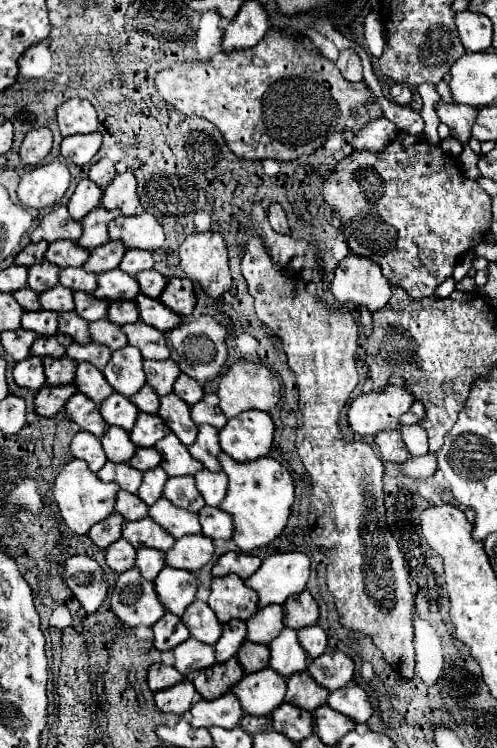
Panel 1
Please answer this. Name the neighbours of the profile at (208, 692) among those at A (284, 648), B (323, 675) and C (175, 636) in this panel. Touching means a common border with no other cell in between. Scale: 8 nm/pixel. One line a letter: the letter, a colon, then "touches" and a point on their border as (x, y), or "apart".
A: apart
B: apart
C: apart

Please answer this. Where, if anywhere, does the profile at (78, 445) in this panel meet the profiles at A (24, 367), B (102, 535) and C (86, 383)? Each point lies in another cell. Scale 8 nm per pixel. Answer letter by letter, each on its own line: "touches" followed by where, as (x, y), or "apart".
A: apart
B: apart
C: apart

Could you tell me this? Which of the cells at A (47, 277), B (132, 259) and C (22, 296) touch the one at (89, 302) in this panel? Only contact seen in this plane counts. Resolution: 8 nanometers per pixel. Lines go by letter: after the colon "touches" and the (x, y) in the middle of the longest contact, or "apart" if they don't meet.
A: apart
B: apart
C: apart

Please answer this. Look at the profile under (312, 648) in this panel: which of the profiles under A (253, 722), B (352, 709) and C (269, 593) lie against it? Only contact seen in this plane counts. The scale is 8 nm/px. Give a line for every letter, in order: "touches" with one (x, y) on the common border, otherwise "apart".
A: apart
B: apart
C: apart

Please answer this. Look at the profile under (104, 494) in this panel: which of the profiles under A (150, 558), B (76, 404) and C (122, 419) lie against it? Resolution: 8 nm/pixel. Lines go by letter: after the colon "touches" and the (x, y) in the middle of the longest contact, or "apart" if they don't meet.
A: apart
B: apart
C: apart

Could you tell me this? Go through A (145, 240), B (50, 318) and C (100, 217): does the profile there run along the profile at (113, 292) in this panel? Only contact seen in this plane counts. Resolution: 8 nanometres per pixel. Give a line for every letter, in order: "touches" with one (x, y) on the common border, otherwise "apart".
A: apart
B: apart
C: apart

